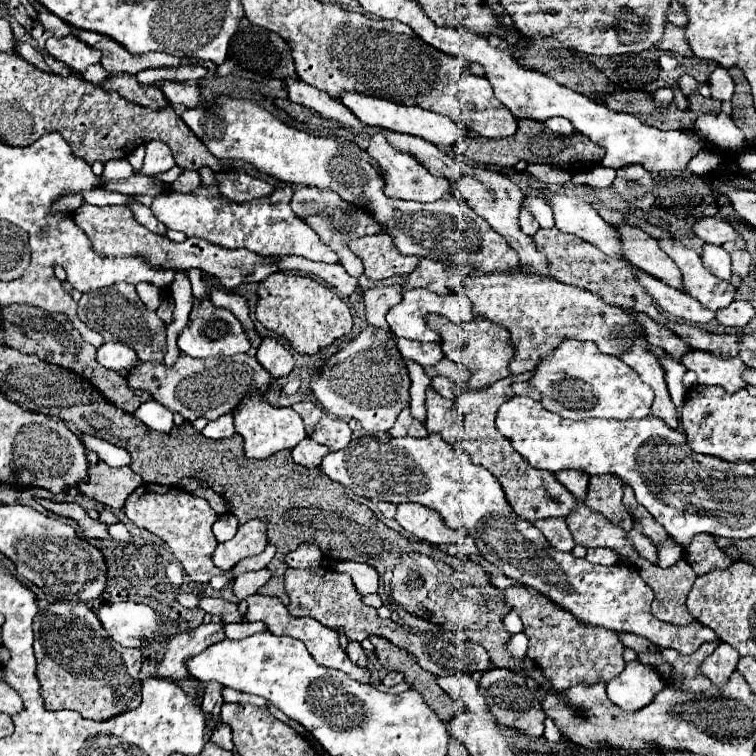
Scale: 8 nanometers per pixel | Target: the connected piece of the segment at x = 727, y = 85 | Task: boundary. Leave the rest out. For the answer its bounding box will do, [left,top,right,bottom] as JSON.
[708,67,734,101]

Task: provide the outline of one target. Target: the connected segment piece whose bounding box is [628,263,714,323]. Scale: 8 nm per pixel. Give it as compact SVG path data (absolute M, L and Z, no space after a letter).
M632 263L628 265L632 267L632 271L636 271L636 279L648 291L648 295L652 295L652 299L670 315L682 317L692 323L708 323L714 319L714 313L702 307L700 303L696 303L696 299L692 299L688 293L676 291L666 283L660 283L660 279L652 279L648 273L636 269Z

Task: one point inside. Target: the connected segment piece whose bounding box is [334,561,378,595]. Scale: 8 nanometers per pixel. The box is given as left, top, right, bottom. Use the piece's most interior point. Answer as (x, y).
(365, 577)

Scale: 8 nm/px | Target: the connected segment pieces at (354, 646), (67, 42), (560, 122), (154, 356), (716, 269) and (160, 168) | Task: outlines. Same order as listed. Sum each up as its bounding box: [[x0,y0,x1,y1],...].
[[346,641,368,667],[46,35,100,73],[544,117,574,137],[78,283,166,363],[702,243,732,281],[142,141,176,175]]

